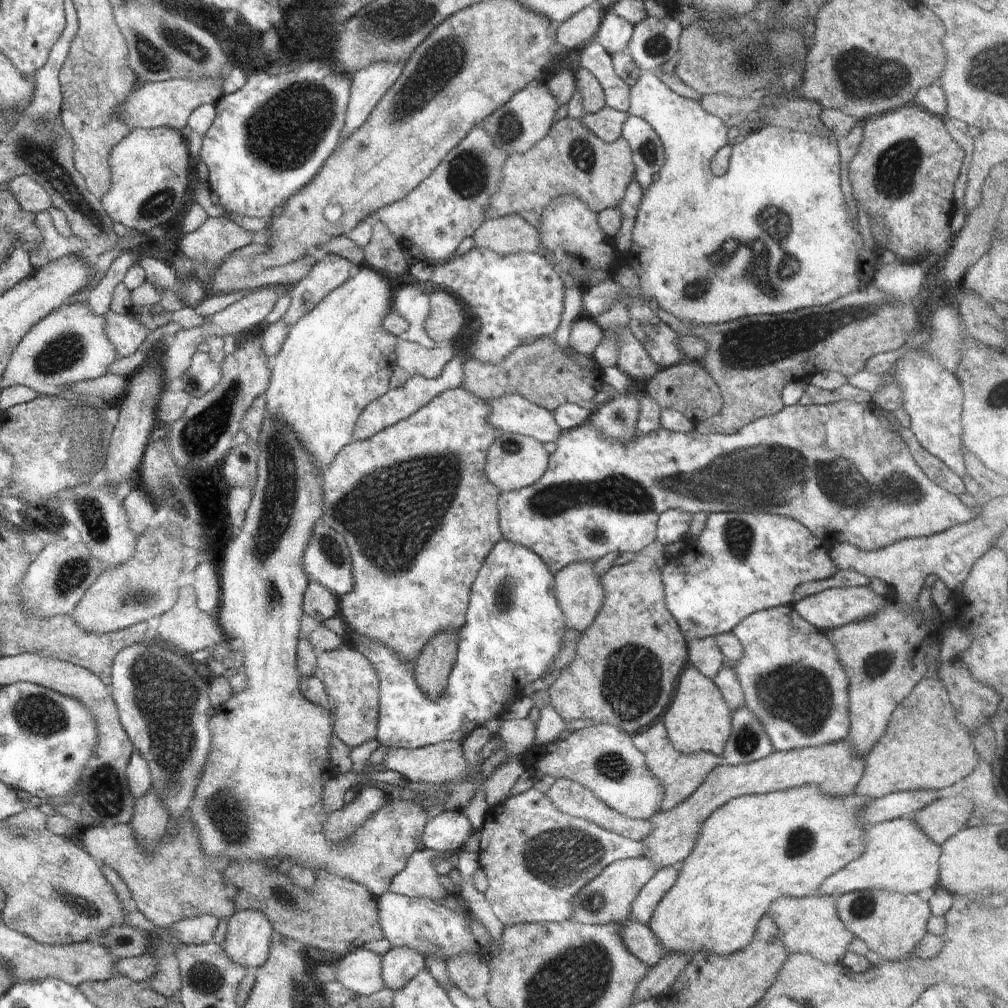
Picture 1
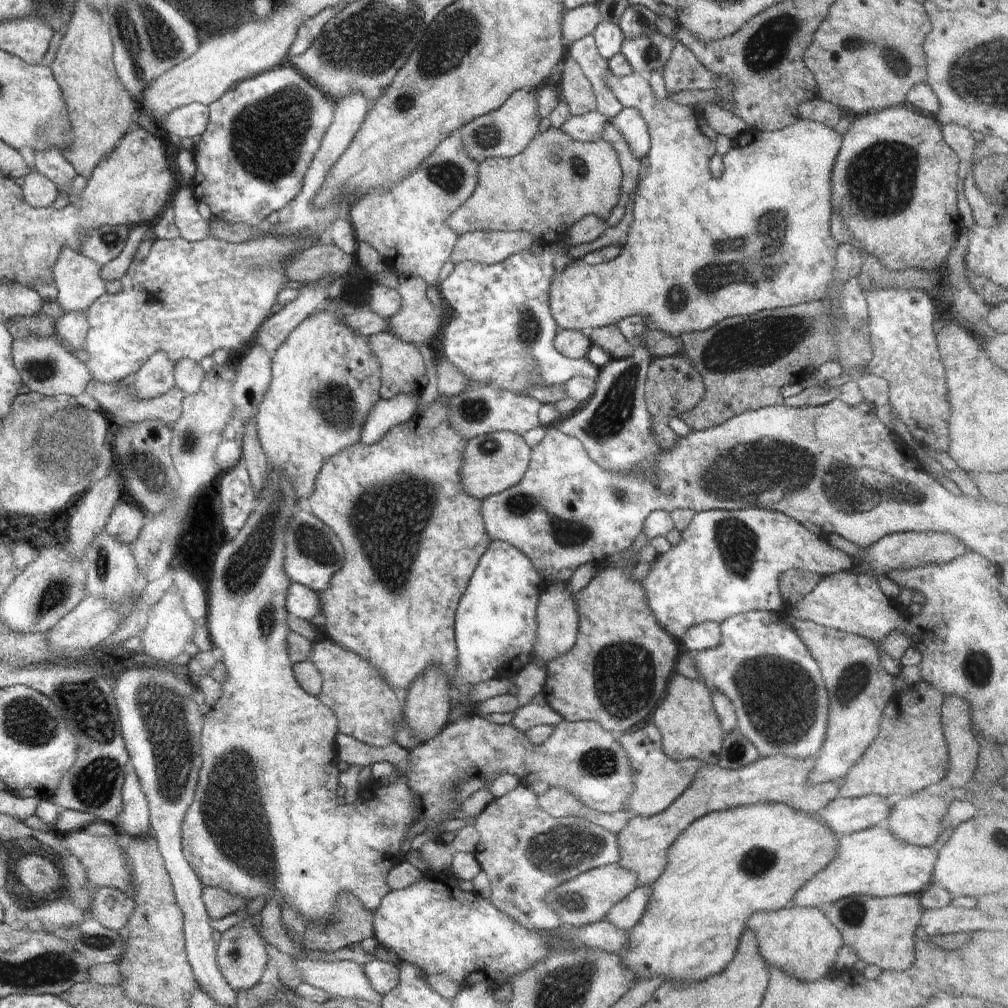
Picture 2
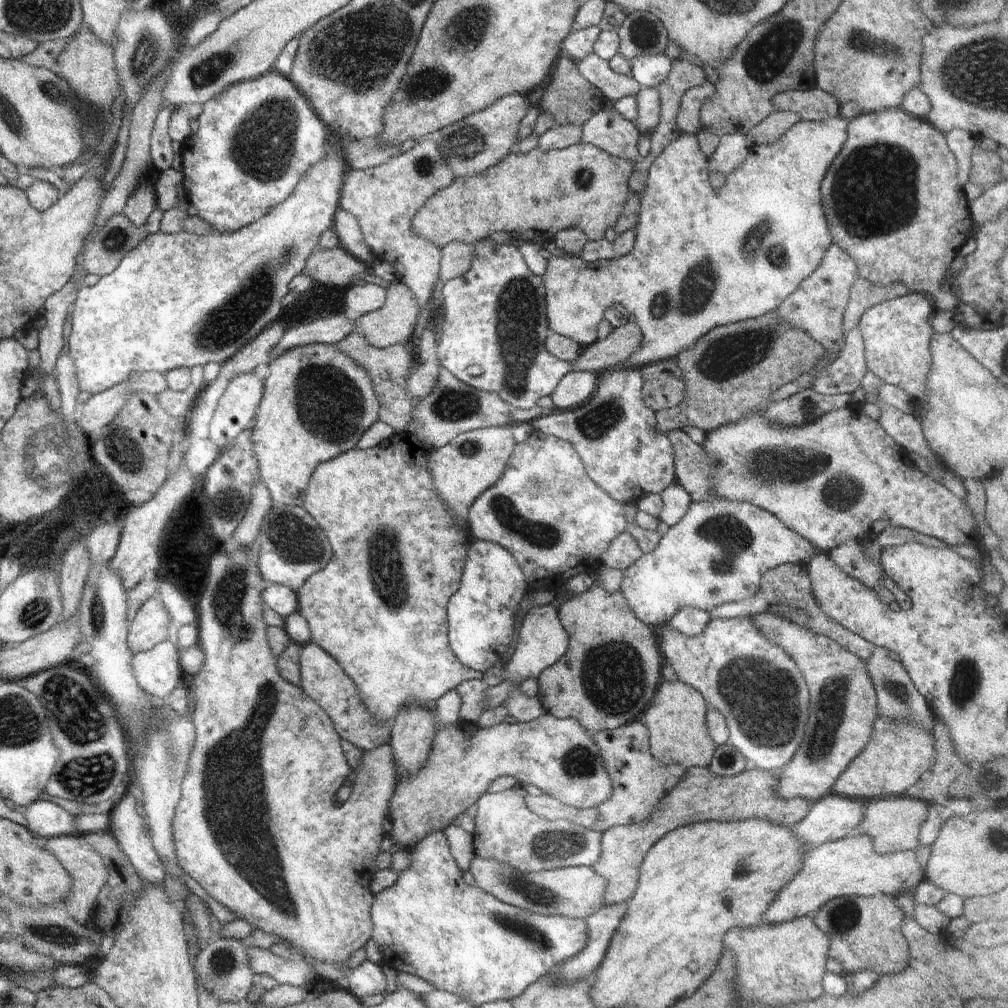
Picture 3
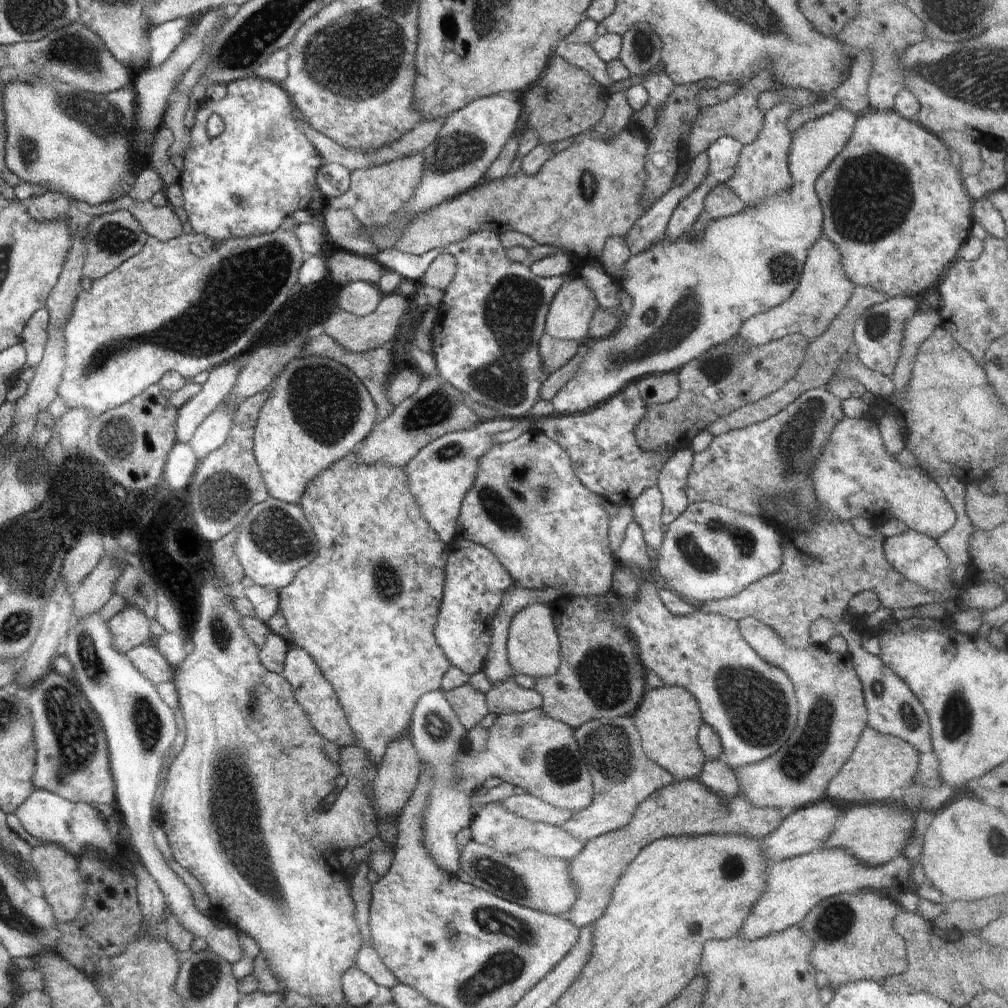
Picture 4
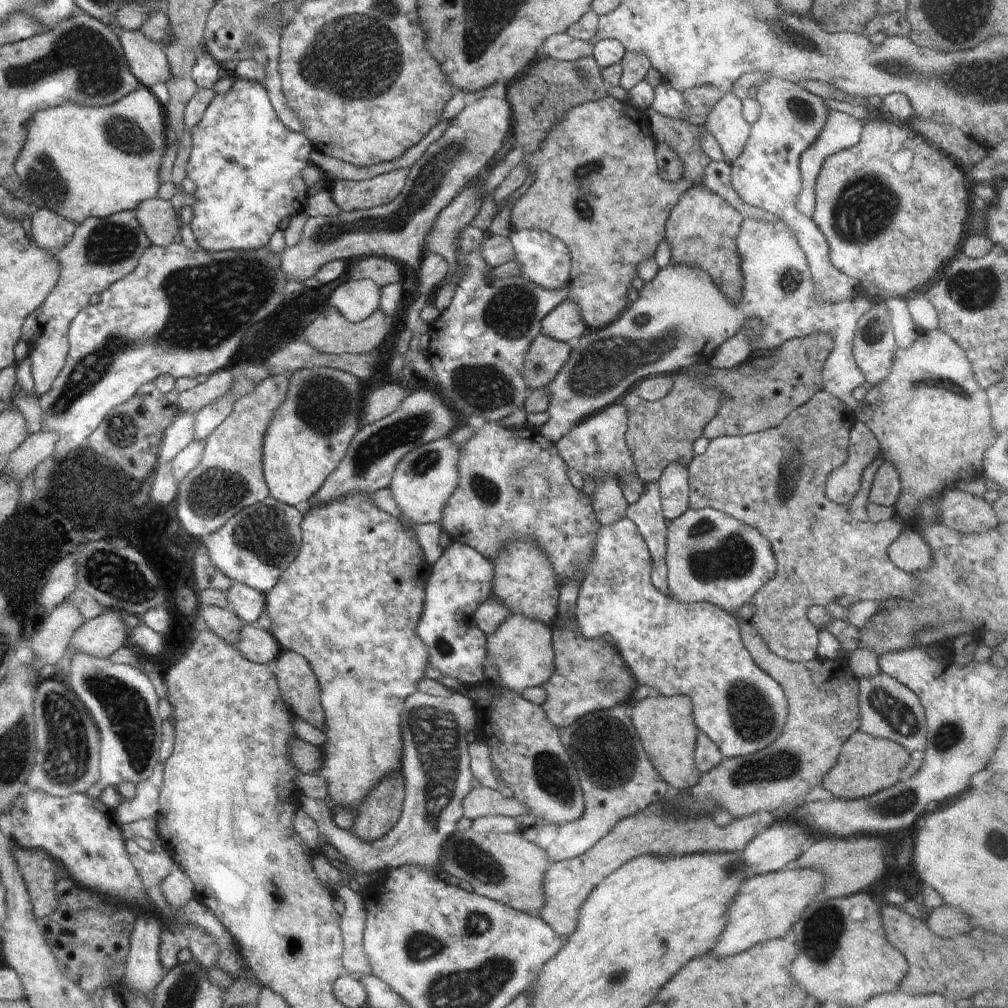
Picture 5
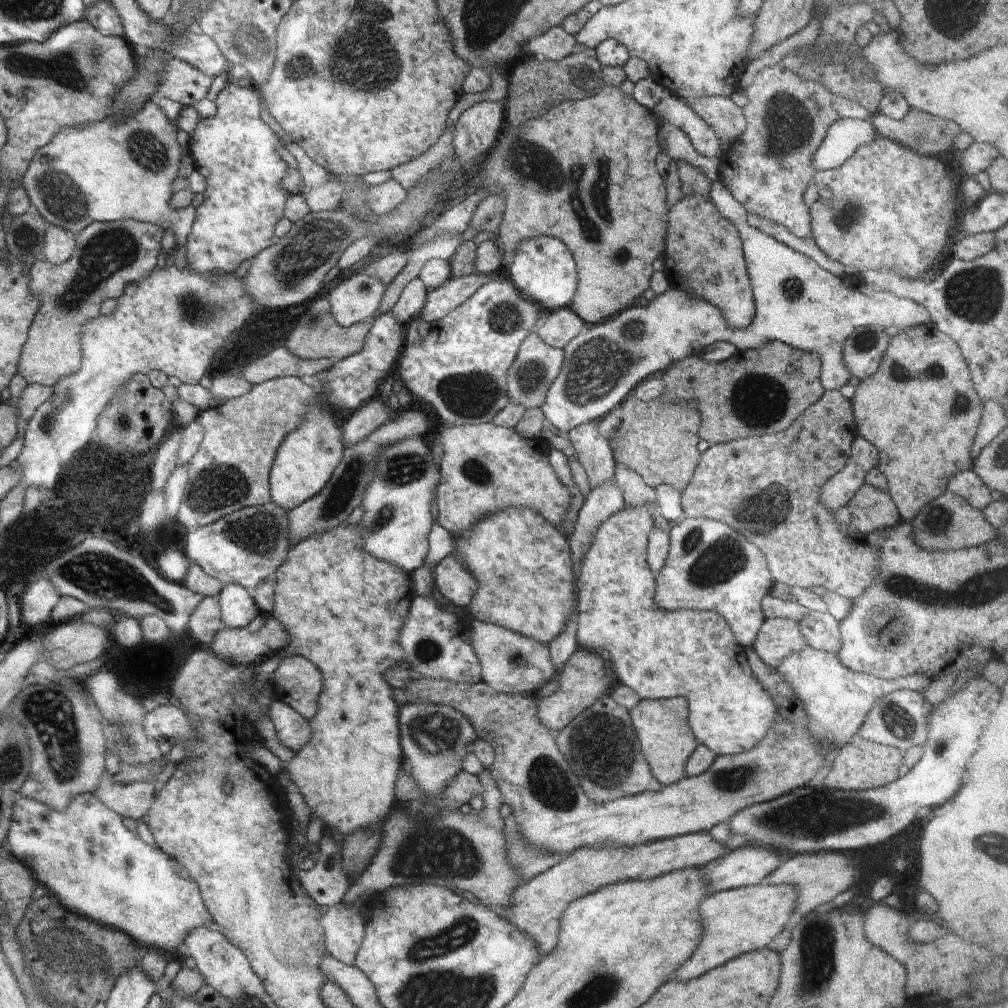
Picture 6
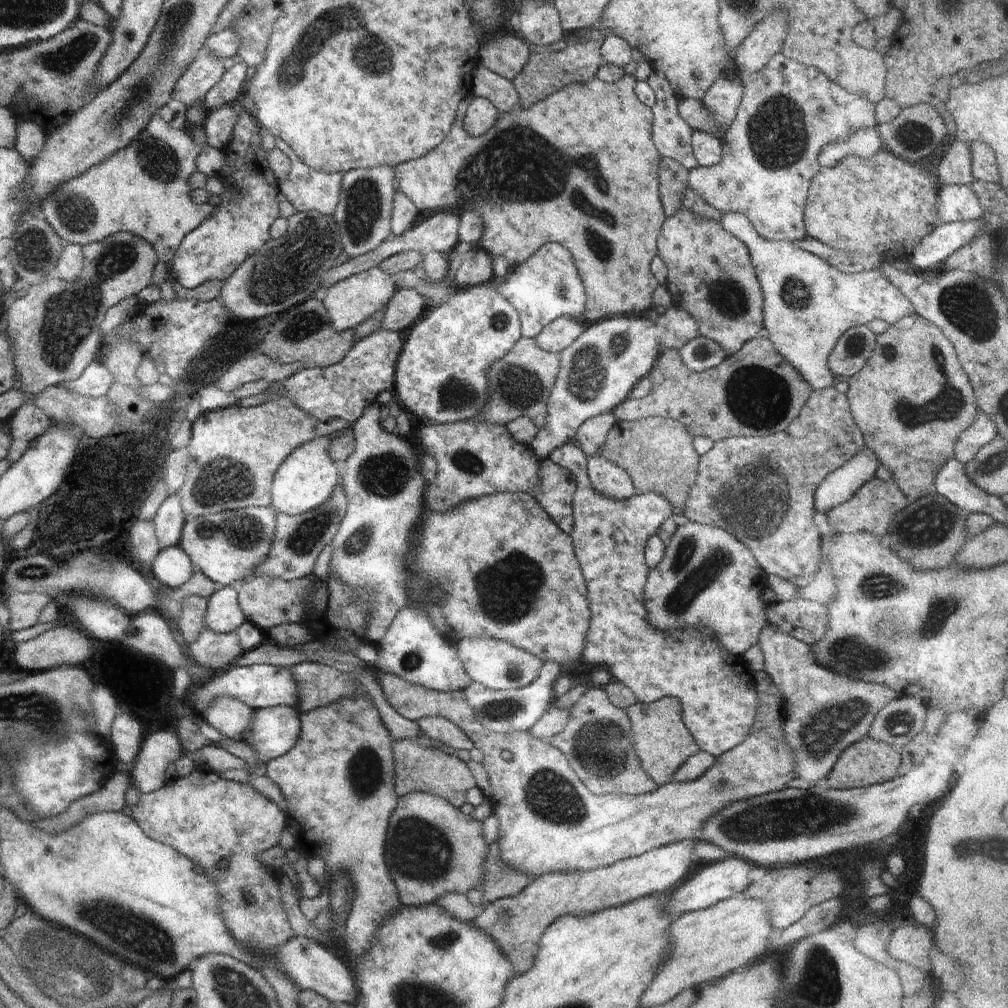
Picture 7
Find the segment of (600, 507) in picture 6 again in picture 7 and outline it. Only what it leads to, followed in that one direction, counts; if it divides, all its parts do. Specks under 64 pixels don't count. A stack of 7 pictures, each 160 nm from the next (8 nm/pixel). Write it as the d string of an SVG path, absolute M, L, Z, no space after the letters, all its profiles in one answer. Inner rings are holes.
M590 455L586 458L587 473L596 492L612 500L628 500L638 494L632 477L624 467L601 455Z

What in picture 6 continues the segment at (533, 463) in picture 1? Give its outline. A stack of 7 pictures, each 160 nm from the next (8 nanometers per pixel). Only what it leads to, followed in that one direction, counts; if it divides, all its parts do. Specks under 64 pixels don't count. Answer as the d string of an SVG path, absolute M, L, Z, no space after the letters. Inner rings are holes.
M424 438L402 439L383 449L362 501L365 512L359 525L365 551L377 559L395 564L409 575L423 567L427 561L429 532L434 523L430 514L430 502L435 497L435 490L441 479L439 464L435 461L428 443L428 439Z

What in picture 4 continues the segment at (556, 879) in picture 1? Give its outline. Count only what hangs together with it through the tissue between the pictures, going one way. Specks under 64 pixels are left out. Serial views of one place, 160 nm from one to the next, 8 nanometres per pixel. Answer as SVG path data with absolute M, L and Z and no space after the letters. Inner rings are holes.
M498 801L486 804L469 826L471 838L483 845L494 846L500 852L516 855L523 850L535 850L540 857L562 859L571 863L584 850L587 842L569 835L562 827L546 823L535 823L507 811Z

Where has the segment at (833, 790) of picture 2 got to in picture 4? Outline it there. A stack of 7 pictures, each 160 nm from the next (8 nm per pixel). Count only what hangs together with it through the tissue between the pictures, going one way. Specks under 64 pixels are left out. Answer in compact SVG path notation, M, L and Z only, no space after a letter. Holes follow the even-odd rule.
M696 779L675 781L653 792L634 811L630 822L621 829L607 832L589 840L584 850L569 863L569 877L577 888L577 899L562 917L579 930L598 920L609 905L616 885L638 853L660 837L680 835L748 835L755 839L774 832L787 812L777 808L758 808L739 793L731 799L714 795Z

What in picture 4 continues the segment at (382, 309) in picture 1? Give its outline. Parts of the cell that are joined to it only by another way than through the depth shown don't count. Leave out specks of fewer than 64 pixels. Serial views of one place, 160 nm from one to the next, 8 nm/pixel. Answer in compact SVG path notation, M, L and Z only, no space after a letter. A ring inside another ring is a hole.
M302 355L290 360L271 382L266 402L255 426L255 457L270 497L298 505L308 483L337 460L356 452L358 444L372 432L377 408L362 381L336 359Z

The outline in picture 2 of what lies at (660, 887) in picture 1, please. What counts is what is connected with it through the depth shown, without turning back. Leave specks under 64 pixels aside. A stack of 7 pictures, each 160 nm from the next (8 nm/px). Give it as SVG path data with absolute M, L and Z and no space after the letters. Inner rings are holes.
M642 885L636 887L626 898L617 902L607 914L606 921L622 930L629 931L633 926L639 923L648 904L652 885Z

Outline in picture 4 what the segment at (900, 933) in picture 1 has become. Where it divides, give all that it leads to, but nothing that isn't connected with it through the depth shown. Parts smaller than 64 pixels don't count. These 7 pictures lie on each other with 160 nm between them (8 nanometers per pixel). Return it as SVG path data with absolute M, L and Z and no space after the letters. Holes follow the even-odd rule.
M864 889L864 892L840 893L820 901L802 920L800 927L813 940L813 951L809 962L817 971L828 976L828 985L832 988L862 979L872 979L880 983L892 975L902 975L907 969L905 940L894 930L894 917L900 912L900 906L876 891Z

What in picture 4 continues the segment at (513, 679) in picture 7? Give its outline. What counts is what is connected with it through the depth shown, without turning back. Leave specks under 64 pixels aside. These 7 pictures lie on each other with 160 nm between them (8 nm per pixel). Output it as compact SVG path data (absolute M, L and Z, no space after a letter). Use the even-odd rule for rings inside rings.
M536 603L514 615L507 636L507 659L517 674L526 674L532 678L552 676L560 664L560 649L561 644L549 605Z

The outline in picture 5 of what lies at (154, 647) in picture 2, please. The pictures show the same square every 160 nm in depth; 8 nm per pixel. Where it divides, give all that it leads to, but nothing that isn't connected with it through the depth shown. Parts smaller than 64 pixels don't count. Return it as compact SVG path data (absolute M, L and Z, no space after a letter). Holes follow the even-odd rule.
M107 610L79 626L68 650L108 659L114 651L124 646L130 646L129 630L122 622L121 613Z

